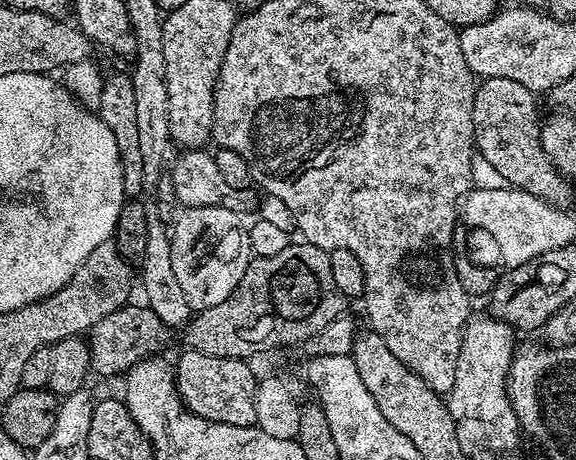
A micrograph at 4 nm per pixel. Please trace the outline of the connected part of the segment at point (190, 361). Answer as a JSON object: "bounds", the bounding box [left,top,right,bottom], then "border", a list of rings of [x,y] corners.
{"bounds":[175,351,258,427],"border":[[[185,351],[178,361],[175,361],[175,380],[180,400],[184,402],[190,413],[199,415],[215,423],[227,423],[231,427],[256,426],[255,395],[257,394],[258,374],[253,374],[253,369],[248,360],[240,357],[216,357],[203,355],[196,351]]]}

